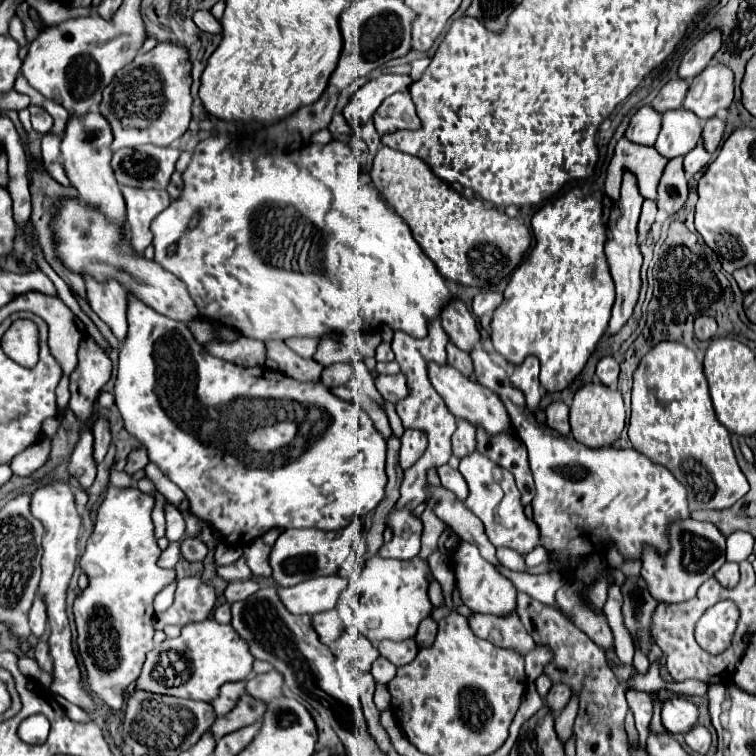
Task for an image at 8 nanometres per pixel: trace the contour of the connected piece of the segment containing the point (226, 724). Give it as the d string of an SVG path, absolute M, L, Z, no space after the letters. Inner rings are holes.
M243 694L237 702L237 706L225 714L225 716L217 716L217 720L213 722L213 726L209 728L209 732L215 736L215 738L223 738L225 734L231 734L239 728L245 728L253 722L257 722L263 714L265 714L265 704L251 698L249 694Z

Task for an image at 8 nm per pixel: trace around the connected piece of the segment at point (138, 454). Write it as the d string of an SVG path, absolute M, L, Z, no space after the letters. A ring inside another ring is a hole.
M136 448L129 454L124 470L132 476L136 471L142 470L147 462L149 458L145 454L145 448Z

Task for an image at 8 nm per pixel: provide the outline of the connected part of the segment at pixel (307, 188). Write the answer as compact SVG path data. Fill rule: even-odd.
M215 136L203 140L193 154L193 160L189 168L183 174L183 194L179 200L173 200L157 218L151 222L153 232L153 248L155 248L155 262L163 266L165 270L171 270L173 276L177 276L185 286L189 296L195 300L199 314L203 318L213 318L215 322L235 328L243 336L255 338L255 340L287 340L293 336L315 336L321 338L328 330L331 332L361 332L369 328L379 328L387 324L391 330L403 330L413 338L425 338L427 326L433 318L439 318L445 304L453 300L451 290L447 288L443 276L437 272L435 264L423 254L421 246L411 236L409 226L403 222L401 216L397 216L393 210L387 208L387 204L379 198L375 190L371 190L367 184L363 184L357 176L359 162L353 152L353 148L345 142L329 142L325 146L309 144L303 150L297 152L275 152L275 150L241 150L239 142L229 136ZM195 210L201 210L201 220L195 228L189 228L189 220ZM177 242L179 250L177 254L169 256L167 246Z

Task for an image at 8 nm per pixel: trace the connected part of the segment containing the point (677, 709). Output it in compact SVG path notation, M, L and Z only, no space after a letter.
M673 696L663 702L661 720L671 734L689 732L697 724L697 718L699 718L699 708L683 696Z

